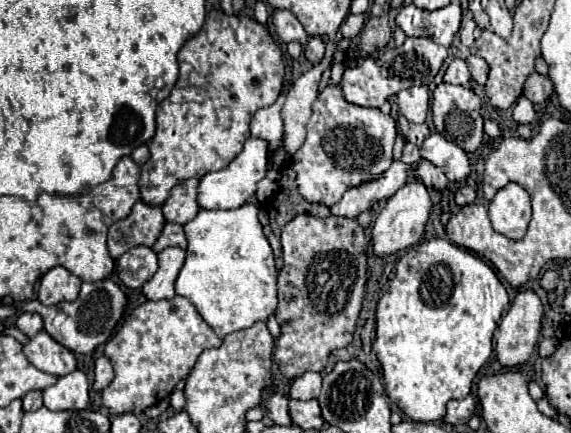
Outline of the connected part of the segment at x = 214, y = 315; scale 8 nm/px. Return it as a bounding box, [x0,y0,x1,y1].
[175,204,277,338]

